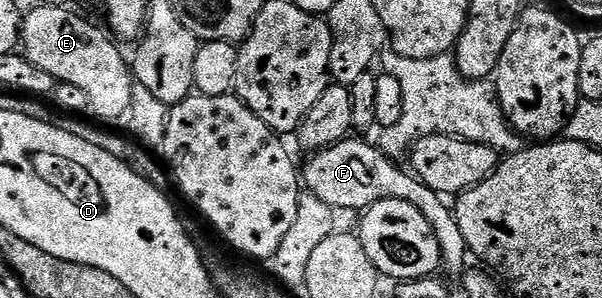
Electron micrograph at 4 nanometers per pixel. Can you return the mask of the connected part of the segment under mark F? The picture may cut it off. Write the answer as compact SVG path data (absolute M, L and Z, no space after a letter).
M346 138L346 139L342 140L340 143L333 144L331 147L325 148L324 150L316 152L313 155L310 155L308 157L309 162L306 164L305 168L303 166L301 176L303 179L304 187L310 192L310 195L313 195L313 196L319 198L319 200L321 202L327 203L329 208L332 208L332 209L338 210L338 211L340 211L340 209L341 209L341 210L358 210L358 212L359 212L359 211L362 211L364 209L369 208L371 205L374 205L375 202L385 201L385 200L395 200L395 201L403 201L403 202L410 203L411 206L413 206L414 208L419 210L419 212L421 214L423 214L423 218L426 218L427 222L429 222L431 225L432 232L435 234L436 241L439 242L441 262L443 265L444 272L446 271L448 276L451 278L455 278L455 280L462 279L462 277L467 269L467 263L465 263L465 262L466 262L467 258L469 259L469 251L466 246L466 239L463 238L462 230L458 226L457 217L454 214L454 211L450 207L448 209L446 206L446 204L448 204L448 203L440 195L438 195L437 192L431 190L429 187L426 186L426 184L422 183L421 180L419 180L419 179L417 179L417 177L413 176L412 173L409 173L406 169L403 169L404 170L403 171L403 170L397 168L394 165L396 163L390 157L388 157L384 152L382 152L381 149L379 149L376 145L371 146L361 140L353 140L353 139L354 138Z

